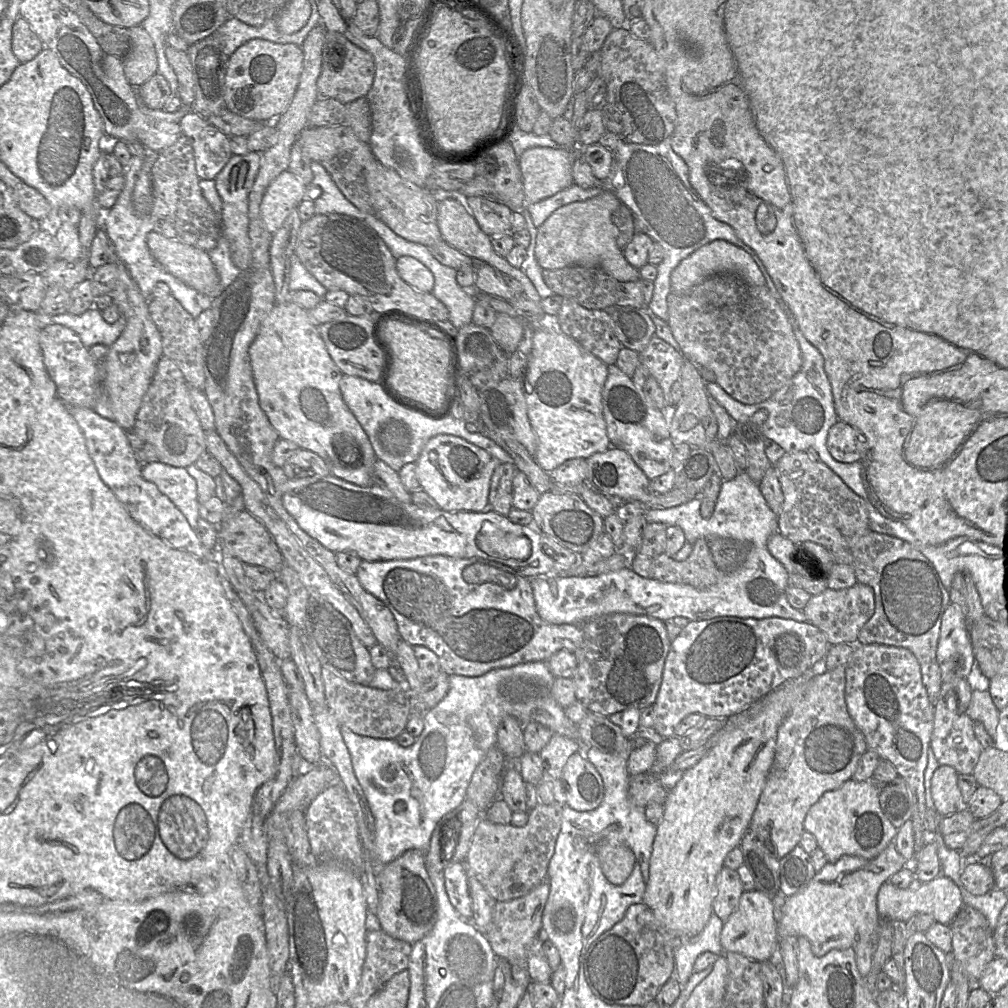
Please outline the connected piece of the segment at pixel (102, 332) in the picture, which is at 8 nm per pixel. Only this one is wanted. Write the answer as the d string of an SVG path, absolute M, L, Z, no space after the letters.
M95 306L81 315L69 312L51 316L46 319L48 323L56 323L73 330L81 339L86 348L95 344L103 344L110 347L121 335L126 327L124 316L113 324L107 323L101 315L101 311Z

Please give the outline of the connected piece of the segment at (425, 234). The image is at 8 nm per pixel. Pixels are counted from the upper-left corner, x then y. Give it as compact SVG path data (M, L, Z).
M371 158L365 168L365 180L374 215L400 237L430 247L442 240L438 226L438 195L402 178L396 171Z

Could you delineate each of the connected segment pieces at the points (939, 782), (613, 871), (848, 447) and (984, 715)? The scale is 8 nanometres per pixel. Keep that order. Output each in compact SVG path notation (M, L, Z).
M940 765L931 780L931 792L936 811L947 816L966 808L958 786L958 773L948 765Z
M619 841L601 842L598 858L605 878L613 885L623 884L636 863L633 851Z
M838 421L828 433L827 448L832 457L843 463L854 463L865 455L865 436L851 425Z
M987 678L979 680L976 689L972 691L972 698L966 714L973 721L982 722L994 739L999 724L999 709L992 701L988 691L988 682L989 680Z

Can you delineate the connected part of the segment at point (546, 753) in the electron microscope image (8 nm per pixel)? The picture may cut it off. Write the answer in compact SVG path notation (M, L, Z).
M553 733L548 744L539 753L545 775L559 780L568 758L582 748L580 741Z

